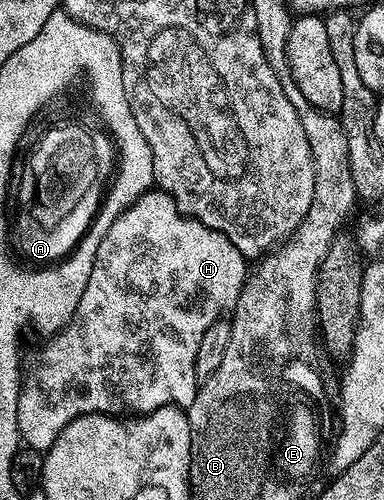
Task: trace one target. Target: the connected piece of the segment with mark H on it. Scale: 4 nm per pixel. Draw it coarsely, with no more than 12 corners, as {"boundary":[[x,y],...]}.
{"boundary":[[143,194],[21,390],[22,442],[188,407],[247,259]]}

